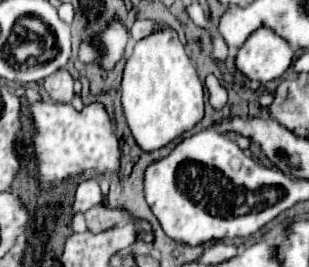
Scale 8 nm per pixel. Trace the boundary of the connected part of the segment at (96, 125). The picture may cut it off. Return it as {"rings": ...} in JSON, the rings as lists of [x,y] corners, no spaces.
{"rings":[[[37,101],[31,103],[31,115],[35,119],[33,143],[19,145],[19,151],[25,149],[27,153],[37,155],[37,181],[41,189],[57,185],[67,177],[83,175],[83,179],[93,179],[99,171],[109,175],[119,169],[121,149],[117,135],[113,135],[113,123],[103,105],[91,103],[83,111],[75,111],[69,103]]]}

